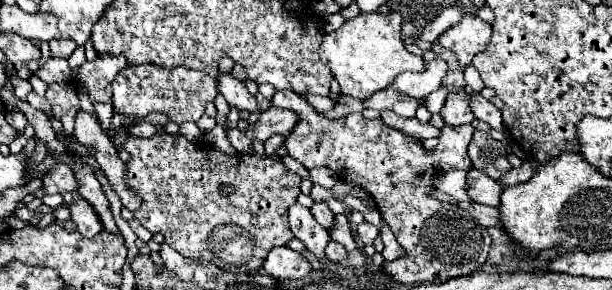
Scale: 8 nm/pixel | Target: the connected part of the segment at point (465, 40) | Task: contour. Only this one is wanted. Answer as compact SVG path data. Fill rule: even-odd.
M464 16L458 24L450 26L446 32L438 36L438 44L446 50L452 50L458 58L460 68L466 68L472 58L488 46L492 34L492 26L482 18Z

